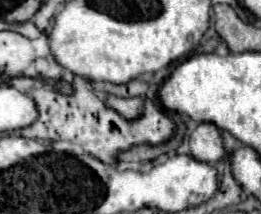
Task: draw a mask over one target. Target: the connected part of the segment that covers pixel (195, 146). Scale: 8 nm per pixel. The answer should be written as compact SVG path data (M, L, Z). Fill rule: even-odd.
M198 124L196 130L188 136L188 144L190 154L206 164L216 164L224 154L220 130L214 124Z

